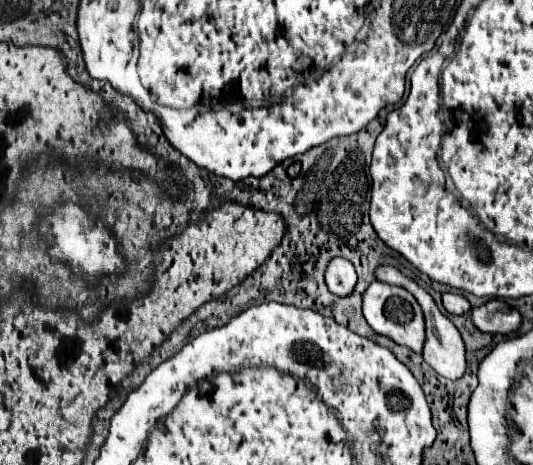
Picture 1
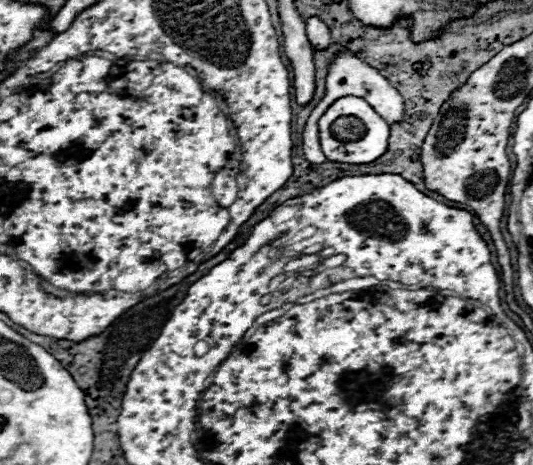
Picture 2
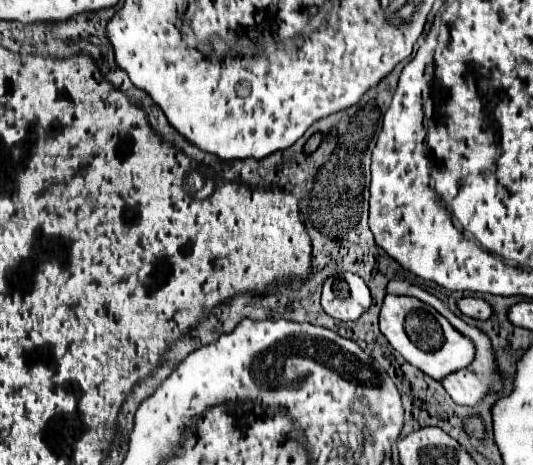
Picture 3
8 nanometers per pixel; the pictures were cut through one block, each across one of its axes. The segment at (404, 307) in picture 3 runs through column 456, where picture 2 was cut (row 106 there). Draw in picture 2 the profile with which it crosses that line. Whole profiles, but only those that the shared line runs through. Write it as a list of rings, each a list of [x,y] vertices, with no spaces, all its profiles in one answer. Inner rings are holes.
[[[346,96],[336,100],[320,118],[318,128],[320,128],[320,146],[330,162],[370,164],[388,150],[390,126],[362,98]]]

